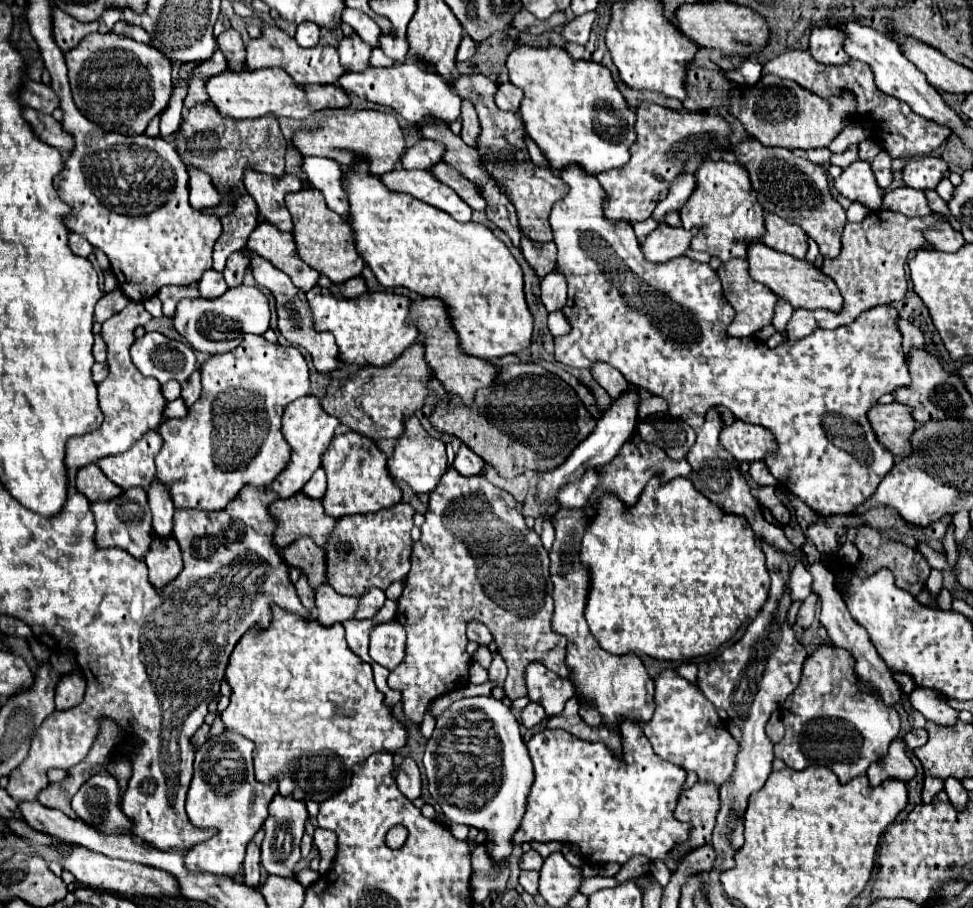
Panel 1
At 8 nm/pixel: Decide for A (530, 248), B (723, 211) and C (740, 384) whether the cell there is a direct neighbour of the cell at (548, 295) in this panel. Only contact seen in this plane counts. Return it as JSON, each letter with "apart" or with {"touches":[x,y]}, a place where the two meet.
{"A":{"touches":[549,272]},"B":"apart","C":{"touches":[566,285]}}

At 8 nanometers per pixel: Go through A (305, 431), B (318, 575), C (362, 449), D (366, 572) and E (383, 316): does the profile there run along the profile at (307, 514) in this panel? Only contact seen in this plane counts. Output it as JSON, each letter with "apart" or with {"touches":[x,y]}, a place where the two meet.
{"A":{"touches":[289,495]},"B":{"touches":[300,538]},"C":{"touches":[325,512]},"D":{"touches":[330,534]},"E":"apart"}

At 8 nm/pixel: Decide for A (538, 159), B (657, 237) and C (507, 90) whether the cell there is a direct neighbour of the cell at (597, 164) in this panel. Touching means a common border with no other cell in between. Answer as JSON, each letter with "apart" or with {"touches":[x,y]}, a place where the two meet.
{"A":{"touches":[539,148]},"B":"apart","C":{"touches":[522,93]}}

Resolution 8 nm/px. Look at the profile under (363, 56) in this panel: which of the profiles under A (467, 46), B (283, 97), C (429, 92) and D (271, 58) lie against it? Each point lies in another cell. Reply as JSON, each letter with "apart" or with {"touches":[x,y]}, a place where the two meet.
{"A":"apart","B":"apart","C":{"touches":[358,71]},"D":{"touches":[339,60]}}

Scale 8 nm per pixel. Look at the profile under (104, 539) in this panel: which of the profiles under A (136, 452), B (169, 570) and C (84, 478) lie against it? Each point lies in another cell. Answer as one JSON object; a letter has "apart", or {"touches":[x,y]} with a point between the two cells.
{"A":{"touches":[134,487]},"B":{"touches":[149,548]},"C":{"touches":[108,500]}}

